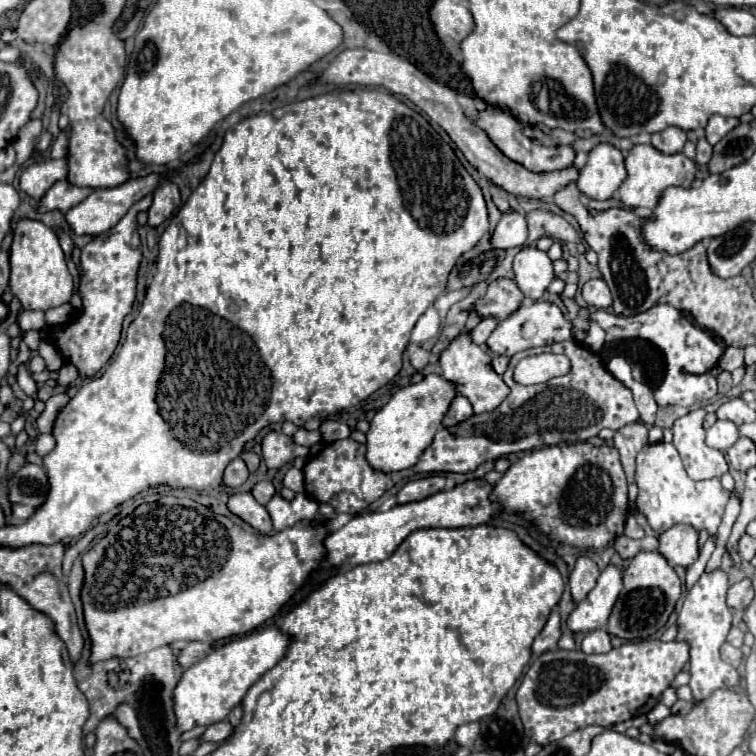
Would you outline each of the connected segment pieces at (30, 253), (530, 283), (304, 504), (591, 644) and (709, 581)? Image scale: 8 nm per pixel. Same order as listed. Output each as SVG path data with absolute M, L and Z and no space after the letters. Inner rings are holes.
M21 219L15 227L15 237L11 245L11 293L21 301L23 309L39 309L47 311L69 303L73 295L73 277L69 273L63 249L59 245L53 229L43 225L41 221Z
M525 245L513 261L515 283L523 291L527 299L539 299L549 283L553 281L553 265L545 251L537 249L535 245Z
M279 493L271 497L271 501L265 505L265 509L271 515L273 527L277 531L293 527L297 521L311 521L317 515L319 503L305 493L299 493L293 501L285 501Z
M597 629L585 635L581 643L583 653L609 653L611 651L611 635L605 629Z
M723 571L703 573L701 579L691 587L683 601L683 609L677 617L679 635L677 639L683 639L691 645L691 659L689 659L689 671L691 681L689 687L693 691L695 701L703 701L709 697L715 689L737 689L741 687L741 677L733 665L727 665L719 657L719 647L725 643L729 629L731 629L731 609L725 605L727 595L727 575Z

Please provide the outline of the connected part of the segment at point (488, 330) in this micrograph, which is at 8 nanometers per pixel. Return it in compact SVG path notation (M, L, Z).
M487 317L487 319L483 319L483 321L471 331L471 335L473 335L473 343L477 343L477 345L485 345L485 341L487 341L487 337L493 333L495 325L499 325L499 319L495 319L495 317Z

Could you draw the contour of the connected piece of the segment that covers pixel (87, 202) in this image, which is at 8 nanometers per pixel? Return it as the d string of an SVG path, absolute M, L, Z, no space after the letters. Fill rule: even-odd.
M149 175L149 177L141 177L141 179L129 179L127 183L119 185L119 187L111 187L111 189L95 189L87 199L83 199L79 205L71 207L65 213L65 221L69 223L71 231L77 235L101 235L105 231L109 231L111 227L115 227L119 223L119 219L129 211L129 207L133 203L137 203L139 199L143 199L147 193L151 193L161 181L161 175Z

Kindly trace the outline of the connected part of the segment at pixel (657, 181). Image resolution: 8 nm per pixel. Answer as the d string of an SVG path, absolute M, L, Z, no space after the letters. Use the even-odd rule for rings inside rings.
M635 145L625 159L625 167L627 167L629 177L619 187L619 197L621 197L623 205L631 207L631 209L635 209L635 207L655 209L655 205L659 203L659 197L663 195L663 189L673 187L673 185L691 187L693 179L695 179L695 171L697 171L695 161L685 157L683 153L665 155L665 153L659 153L653 145Z

